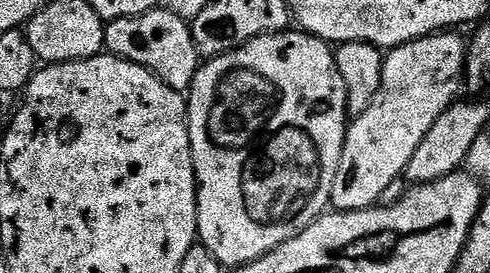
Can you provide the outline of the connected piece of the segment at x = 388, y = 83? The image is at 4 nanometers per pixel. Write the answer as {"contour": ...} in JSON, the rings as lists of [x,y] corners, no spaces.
{"contour":[[[453,30],[424,36],[415,42],[392,49],[385,56],[383,82],[379,82],[379,94],[363,110],[363,114],[352,117],[345,133],[343,154],[339,158],[339,170],[335,170],[335,183],[331,186],[330,205],[339,212],[354,212],[374,207],[380,194],[391,182],[402,179],[411,154],[419,150],[419,142],[427,138],[427,130],[439,122],[439,118],[458,99],[457,91],[462,91],[465,79],[465,54],[467,40]]]}

